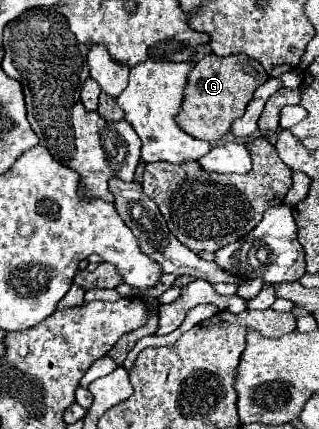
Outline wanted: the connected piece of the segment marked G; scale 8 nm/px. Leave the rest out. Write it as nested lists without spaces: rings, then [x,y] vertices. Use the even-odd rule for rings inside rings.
[[[204,55],[194,63],[194,69],[188,75],[188,83],[184,87],[184,99],[180,107],[180,115],[176,115],[176,123],[188,135],[204,141],[218,141],[230,131],[230,123],[240,117],[246,105],[252,99],[256,87],[268,81],[268,73],[256,59],[248,55]]]

